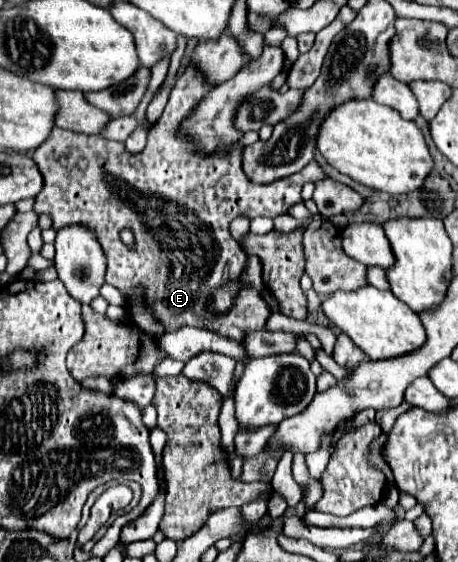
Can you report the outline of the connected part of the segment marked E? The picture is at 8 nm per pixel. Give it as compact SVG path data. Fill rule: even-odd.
M187 66L183 76L171 90L163 116L149 130L147 146L139 154L127 152L123 142L111 142L101 136L85 136L63 128L53 128L49 138L33 154L33 160L39 166L45 180L43 190L35 198L35 210L51 214L53 228L69 224L85 224L97 232L97 238L103 244L107 256L105 280L123 292L127 308L135 306L137 302L143 302L153 312L155 320L163 326L165 332L175 332L179 330L179 326L195 326L231 338L235 342L243 342L245 334L249 334L251 330L265 330L265 324L271 316L271 310L263 300L263 296L259 294L259 290L249 284L241 284L235 304L227 312L215 314L207 306L209 294L215 288L221 288L229 282L239 282L247 266L247 256L243 256L241 246L229 234L229 222L239 214L247 218L255 216L275 218L277 214L287 212L289 206L301 202L301 186L305 182L317 182L325 178L325 174L319 168L319 164L311 160L297 174L261 186L245 178L241 170L243 148L239 144L235 142L219 144L209 154L195 152L195 142L191 142L191 136L183 132L181 122L185 122L185 118L193 112L193 108L213 88L215 84L209 84L205 72L201 72L197 66ZM123 230L133 232L135 236L133 246L121 242L119 234ZM135 288L143 288L143 296L135 296Z

